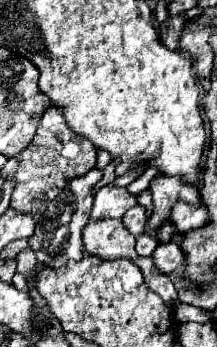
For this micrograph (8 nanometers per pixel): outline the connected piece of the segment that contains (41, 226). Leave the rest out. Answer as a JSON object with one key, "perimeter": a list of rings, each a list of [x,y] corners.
{"perimeter":[[[92,168],[88,174],[74,178],[70,182],[70,188],[64,190],[52,204],[48,206],[48,212],[42,214],[40,222],[36,224],[36,234],[28,240],[32,250],[56,250],[52,254],[52,260],[46,260],[46,266],[52,266],[54,270],[66,268],[70,260],[82,260],[84,256],[84,244],[82,244],[82,230],[90,218],[92,210],[92,186],[102,178],[102,172],[98,168]]]}

